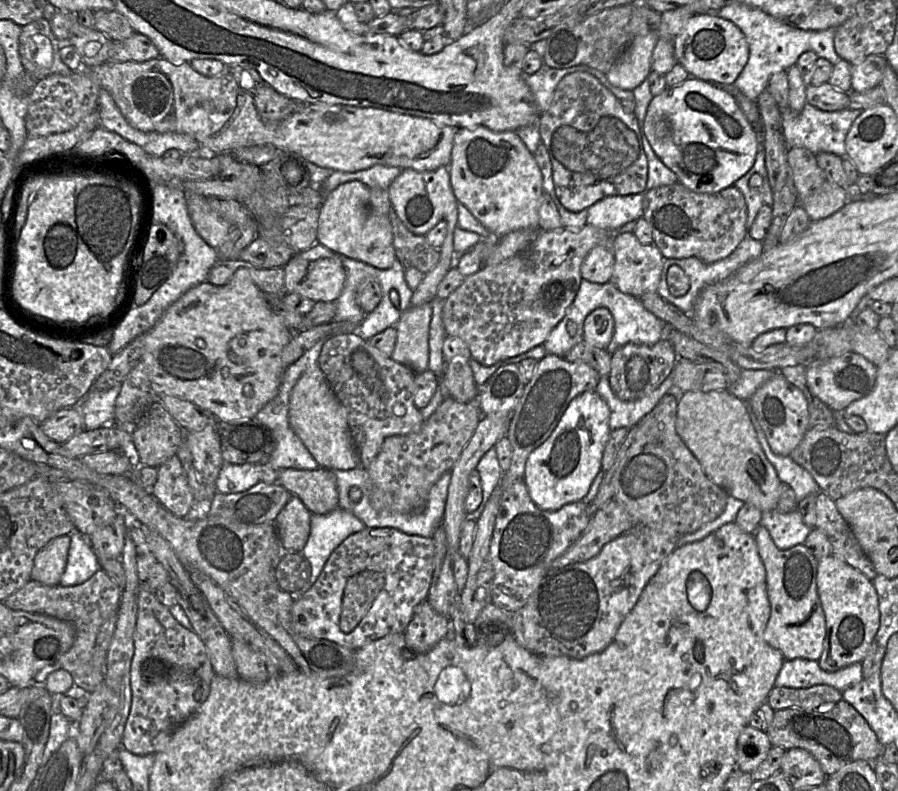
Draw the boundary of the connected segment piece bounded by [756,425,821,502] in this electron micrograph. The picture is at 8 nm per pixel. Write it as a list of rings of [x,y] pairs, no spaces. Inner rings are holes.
[[[756,425],[758,441],[782,483],[794,490],[798,502],[808,495],[817,495],[821,490],[811,474],[789,456],[775,454],[768,444],[760,425]]]

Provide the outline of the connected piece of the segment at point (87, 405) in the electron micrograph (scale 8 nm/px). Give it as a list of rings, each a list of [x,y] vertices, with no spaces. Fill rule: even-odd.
[[[121,384],[105,391],[90,390],[78,404],[84,415],[85,429],[96,430],[112,425],[115,401],[120,393]]]

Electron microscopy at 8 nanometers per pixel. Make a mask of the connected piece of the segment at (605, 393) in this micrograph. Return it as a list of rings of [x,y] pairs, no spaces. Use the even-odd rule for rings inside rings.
[[[670,375],[651,394],[634,401],[620,400],[613,393],[608,377],[601,377],[596,386],[596,392],[605,400],[610,409],[610,430],[635,426],[647,415],[667,393],[670,393],[673,381]]]

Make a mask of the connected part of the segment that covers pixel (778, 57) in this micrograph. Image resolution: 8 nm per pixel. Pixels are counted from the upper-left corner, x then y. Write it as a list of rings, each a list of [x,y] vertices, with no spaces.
[[[742,3],[726,5],[713,13],[733,22],[746,37],[749,44],[749,59],[734,85],[751,101],[757,101],[762,91],[767,89],[768,81],[773,74],[781,71],[787,72],[797,63],[800,55],[806,51],[815,52],[818,57],[827,59],[833,65],[841,60],[834,46],[836,28],[819,31],[799,29],[760,9]]]

